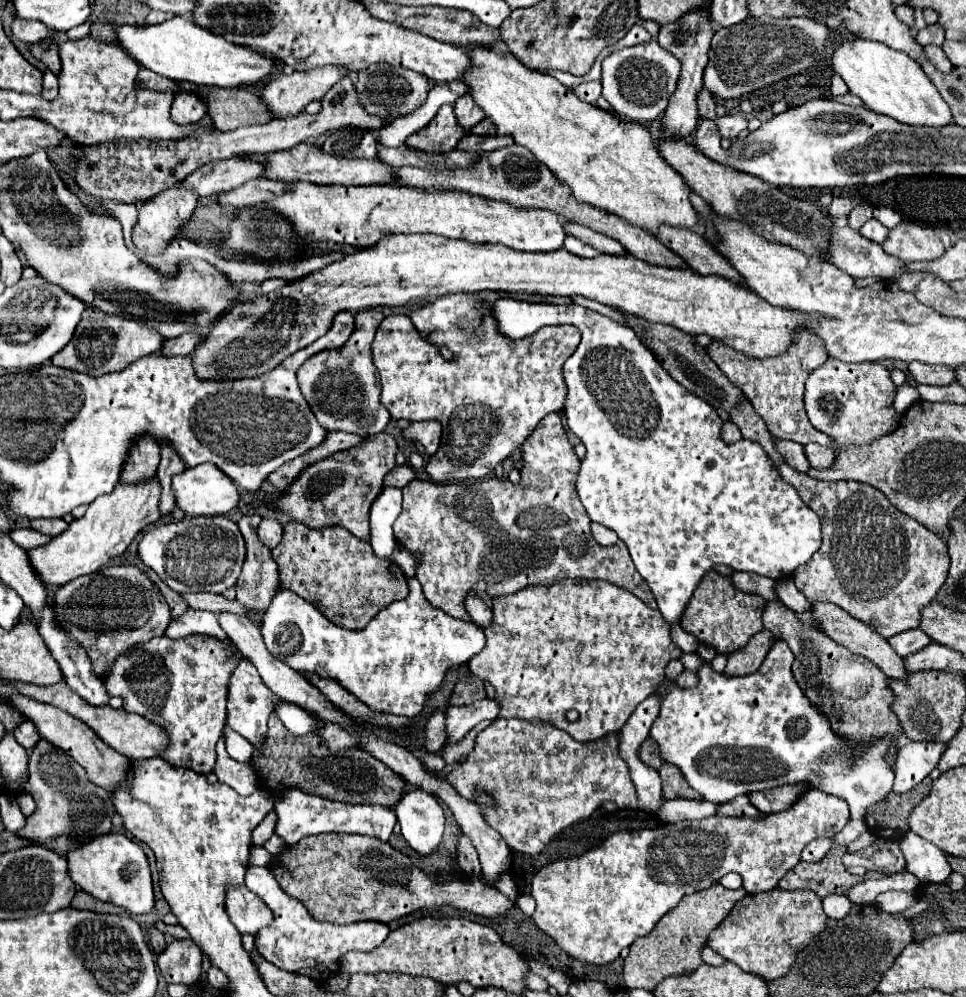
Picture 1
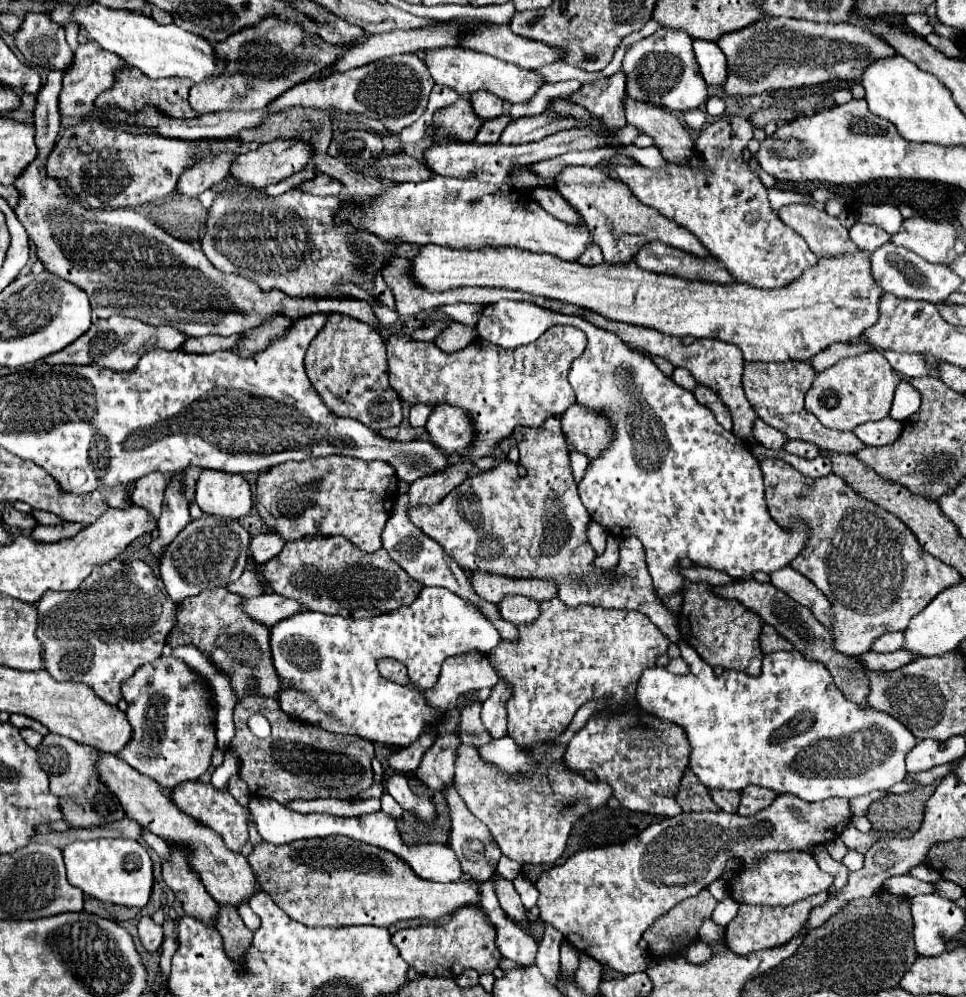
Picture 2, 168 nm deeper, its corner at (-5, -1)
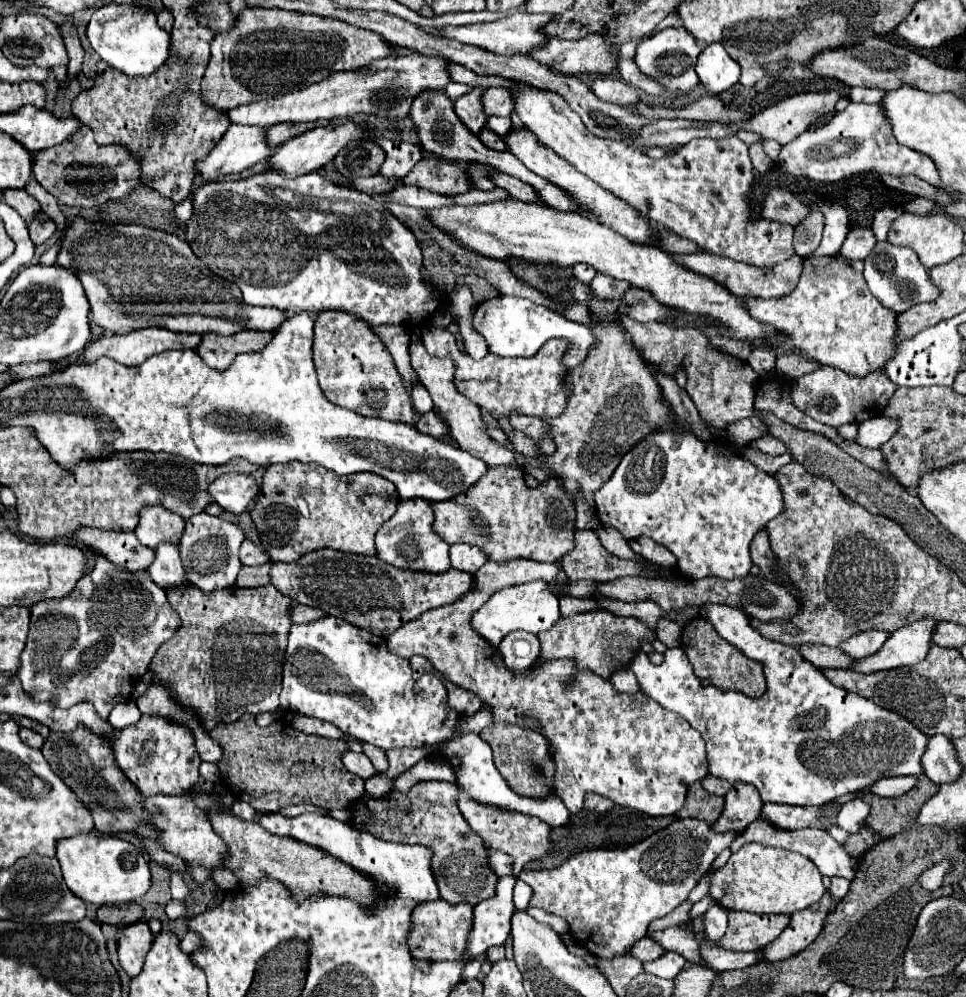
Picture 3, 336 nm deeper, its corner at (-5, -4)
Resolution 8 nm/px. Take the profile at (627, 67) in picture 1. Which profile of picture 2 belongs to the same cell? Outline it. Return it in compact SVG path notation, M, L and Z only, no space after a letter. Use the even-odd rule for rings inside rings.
M660 27L654 35L634 43L624 57L624 73L628 77L626 93L640 101L650 101L658 107L666 107L670 111L692 111L706 103L706 83L698 75L698 67L694 61L692 39L688 33L680 29Z

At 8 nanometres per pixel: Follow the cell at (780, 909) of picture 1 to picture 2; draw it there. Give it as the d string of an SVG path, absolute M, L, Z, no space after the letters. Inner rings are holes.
M820 893L820 895L814 895L806 901L798 901L796 905L790 905L790 907L740 905L738 915L726 927L728 949L734 951L736 955L748 955L748 953L758 951L758 949L770 949L770 947L778 947L778 945L788 943L790 939L794 939L804 929L804 923L808 919L808 913L812 911L812 907L822 905L826 901L826 897L828 897L828 893Z

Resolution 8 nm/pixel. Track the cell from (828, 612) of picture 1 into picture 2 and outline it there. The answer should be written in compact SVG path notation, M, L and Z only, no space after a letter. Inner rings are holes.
M790 565L774 571L770 575L770 583L778 589L782 589L784 593L788 593L794 601L798 601L800 605L808 607L814 617L824 625L832 627L832 605L828 603L828 599L822 595L820 589L816 589L804 575L800 575L796 569L792 569Z

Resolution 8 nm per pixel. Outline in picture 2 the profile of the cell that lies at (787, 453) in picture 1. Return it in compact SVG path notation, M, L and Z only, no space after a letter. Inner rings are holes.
M756 419L756 421L754 421L752 433L754 433L754 439L756 439L760 445L768 447L768 449L778 449L778 451L780 451L780 449L784 447L784 443L788 441L788 437L786 437L784 433L780 433L780 431L776 431L774 427L766 425L762 419Z

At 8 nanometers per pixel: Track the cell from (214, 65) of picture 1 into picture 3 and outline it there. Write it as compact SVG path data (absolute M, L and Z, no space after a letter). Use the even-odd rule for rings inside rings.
M108 4L108 8L98 8L88 22L86 36L96 50L96 54L112 68L124 72L126 76L150 76L162 68L170 58L170 34L156 24L156 14L142 14L134 4Z

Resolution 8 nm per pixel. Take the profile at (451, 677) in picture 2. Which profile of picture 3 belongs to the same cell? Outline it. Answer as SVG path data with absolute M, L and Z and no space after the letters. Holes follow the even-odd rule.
M486 562L474 574L476 584L468 596L458 604L432 608L406 622L388 636L390 650L406 658L416 654L428 658L446 682L474 690L484 704L490 704L496 722L540 724L546 740L556 748L554 794L566 804L570 814L582 810L586 792L596 792L618 806L628 806L648 816L674 816L682 808L690 784L706 776L704 740L686 720L666 712L642 692L614 692L610 680L602 680L592 672L576 672L572 660L552 660L540 668L530 668L526 676L514 676L506 672L498 648L486 644L468 624L472 612L496 590L532 580L552 582L558 572L560 566L556 563ZM570 680L574 680L572 690L566 690L564 684Z

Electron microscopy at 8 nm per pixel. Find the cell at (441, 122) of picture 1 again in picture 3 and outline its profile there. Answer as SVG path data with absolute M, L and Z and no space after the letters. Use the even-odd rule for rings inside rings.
M474 88L472 92L464 94L462 98L458 98L454 102L454 110L456 110L458 118L474 134L478 134L486 126L486 114L482 112L480 96L482 96L482 90L480 88Z

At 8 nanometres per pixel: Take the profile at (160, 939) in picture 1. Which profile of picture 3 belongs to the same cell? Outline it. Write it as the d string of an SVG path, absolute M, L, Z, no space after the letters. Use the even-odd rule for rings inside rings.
M136 922L132 926L122 928L118 956L120 956L120 964L130 976L138 976L142 972L144 958L150 952L152 942L154 936L146 922Z

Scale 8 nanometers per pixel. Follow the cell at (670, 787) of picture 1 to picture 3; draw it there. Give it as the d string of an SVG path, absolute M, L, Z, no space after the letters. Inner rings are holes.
M694 782L688 788L682 810L676 816L678 818L700 818L700 820L706 820L708 824L714 824L718 816L722 814L722 808L724 808L724 798L708 794L700 782Z

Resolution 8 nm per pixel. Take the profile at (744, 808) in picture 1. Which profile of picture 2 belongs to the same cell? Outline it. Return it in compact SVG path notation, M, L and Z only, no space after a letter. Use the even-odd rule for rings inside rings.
M710 789L710 795L714 803L720 805L722 811L726 813L736 813L738 803L740 803L740 793L738 791L728 791L728 789Z

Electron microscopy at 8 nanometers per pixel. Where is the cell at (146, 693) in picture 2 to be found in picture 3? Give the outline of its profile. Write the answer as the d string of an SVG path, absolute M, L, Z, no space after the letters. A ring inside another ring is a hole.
M142 714L136 724L126 726L118 732L118 738L112 746L120 770L140 792L146 792L146 796L154 792L182 796L186 792L192 792L200 778L198 768L202 760L196 752L194 734L188 726L178 724L170 718L158 714Z

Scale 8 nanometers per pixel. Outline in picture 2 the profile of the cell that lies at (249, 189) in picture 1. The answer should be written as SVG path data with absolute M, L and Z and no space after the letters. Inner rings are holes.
M318 173L314 181L308 181L308 183L302 183L300 185L304 191L312 193L312 195L340 195L344 185L336 179L332 179L330 175L322 175Z

